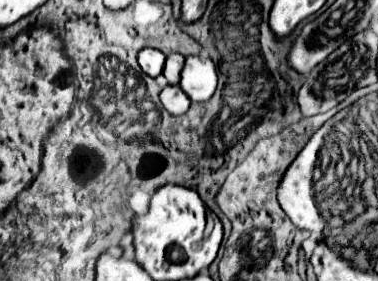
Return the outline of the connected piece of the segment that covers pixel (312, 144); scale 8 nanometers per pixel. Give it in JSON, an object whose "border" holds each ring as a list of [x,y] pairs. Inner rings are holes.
{"border":[[[329,121],[307,141],[307,145],[301,149],[301,153],[295,157],[295,161],[287,167],[287,173],[283,175],[283,181],[279,183],[277,189],[277,201],[281,205],[281,209],[285,211],[285,215],[301,229],[307,231],[321,231],[323,229],[323,217],[319,217],[319,209],[315,200],[315,192],[313,189],[313,170],[323,145],[324,138],[327,133],[331,133],[331,125]]]}

